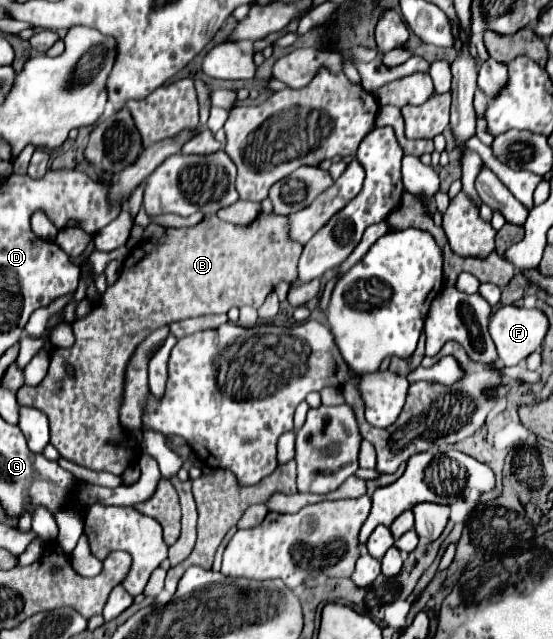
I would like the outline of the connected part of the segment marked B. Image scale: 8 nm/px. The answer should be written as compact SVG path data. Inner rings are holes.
M237 201L221 209L217 215L205 215L201 225L189 229L167 229L165 239L159 245L141 241L133 253L125 259L117 283L109 285L103 293L103 301L95 309L73 323L75 343L69 349L55 348L50 355L50 364L45 379L35 387L21 387L17 391L17 401L33 405L47 413L51 429L51 445L61 457L83 465L93 471L107 471L121 475L131 463L137 461L139 453L119 447L117 441L125 435L117 417L117 401L121 401L125 365L131 359L135 347L157 327L171 325L173 321L199 317L205 313L227 313L231 307L261 307L265 297L273 291L279 281L293 283L297 279L297 257L301 255L301 245L287 237L287 217L277 213L261 213L261 203ZM65 364L71 364L75 375L69 377Z

